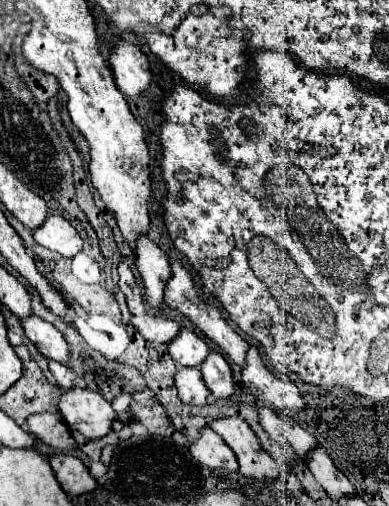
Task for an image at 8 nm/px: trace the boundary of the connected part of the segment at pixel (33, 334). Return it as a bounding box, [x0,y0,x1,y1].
[21,314,69,364]

